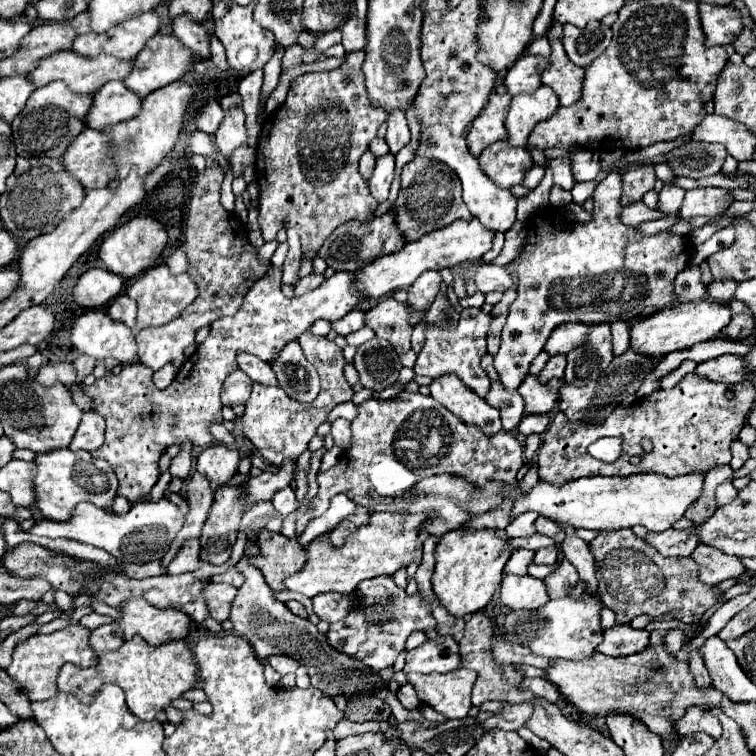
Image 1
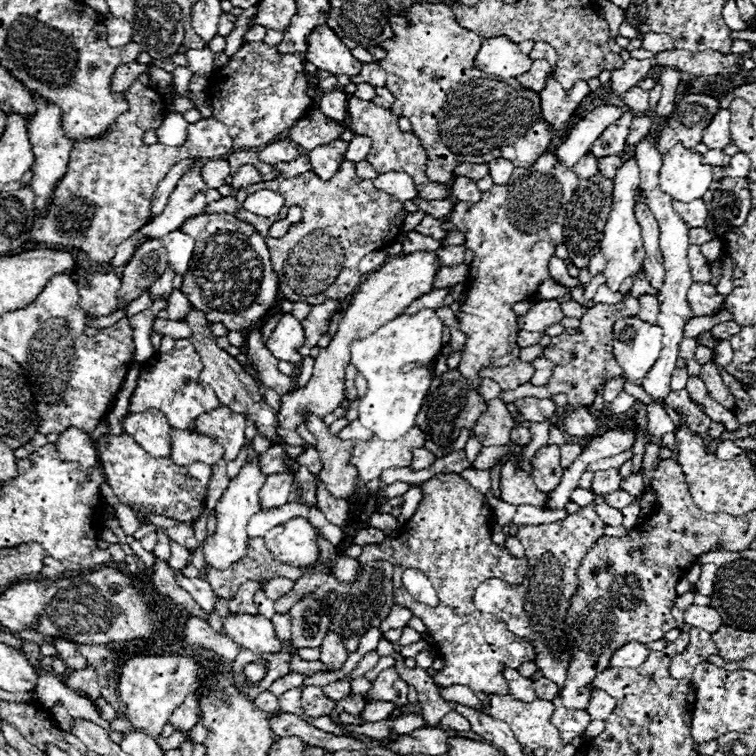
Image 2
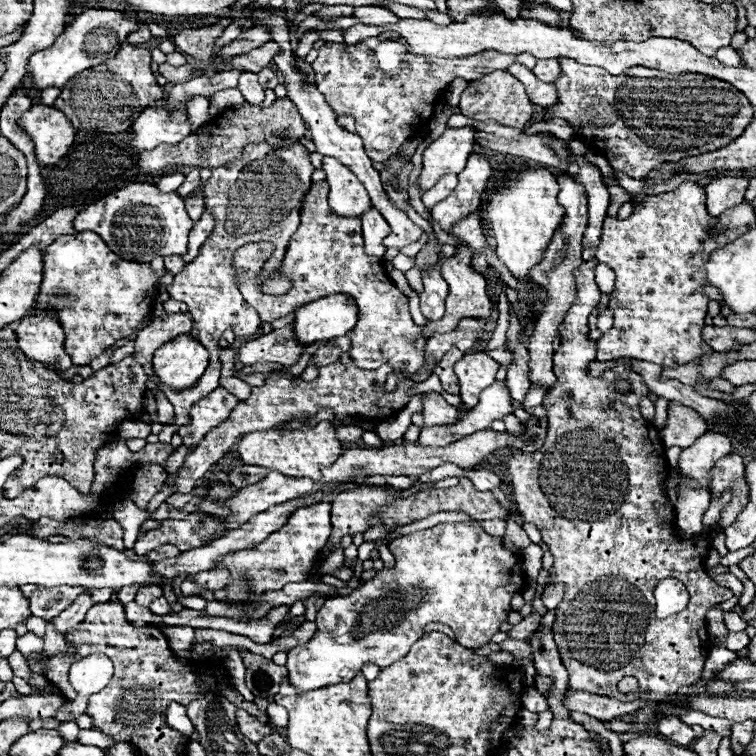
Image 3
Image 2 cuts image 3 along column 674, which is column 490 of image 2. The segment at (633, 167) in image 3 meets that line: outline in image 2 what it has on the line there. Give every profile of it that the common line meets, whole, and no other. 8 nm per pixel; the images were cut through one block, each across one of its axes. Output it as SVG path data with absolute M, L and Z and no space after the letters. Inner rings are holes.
M414 4L404 14L392 16L390 26L396 38L380 44L386 50L386 58L380 60L380 64L388 74L386 88L396 98L392 112L398 116L404 114L412 122L412 134L418 134L418 140L428 154L426 176L432 182L448 184L454 174L452 170L460 162L488 164L492 158L506 158L514 166L528 168L538 156L548 150L552 142L552 130L542 116L538 92L522 88L516 78L498 80L494 76L482 74L474 66L482 38L470 30L460 28L446 4Z

